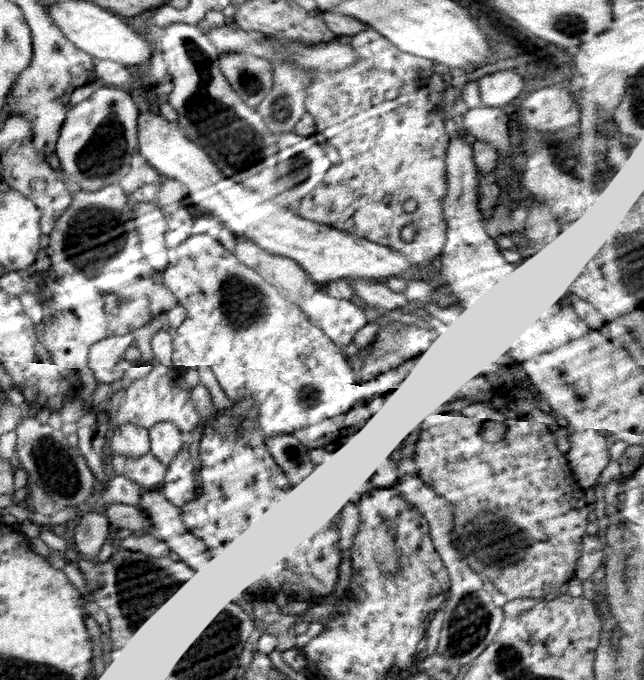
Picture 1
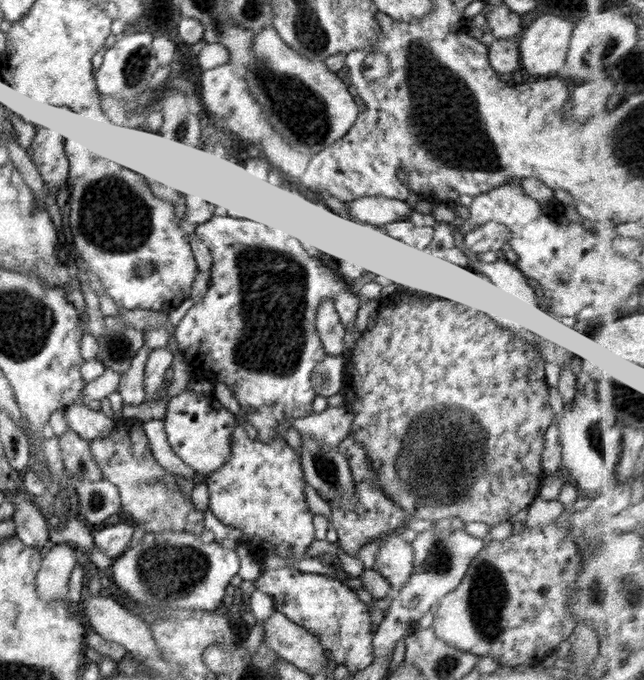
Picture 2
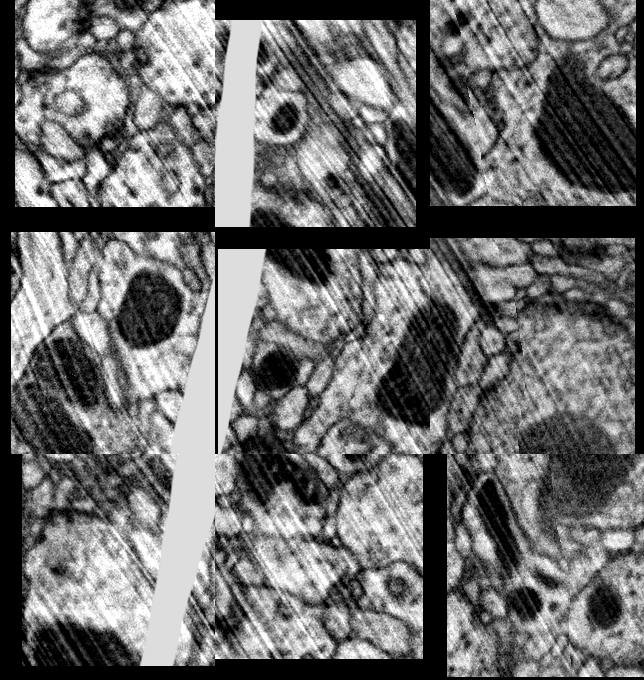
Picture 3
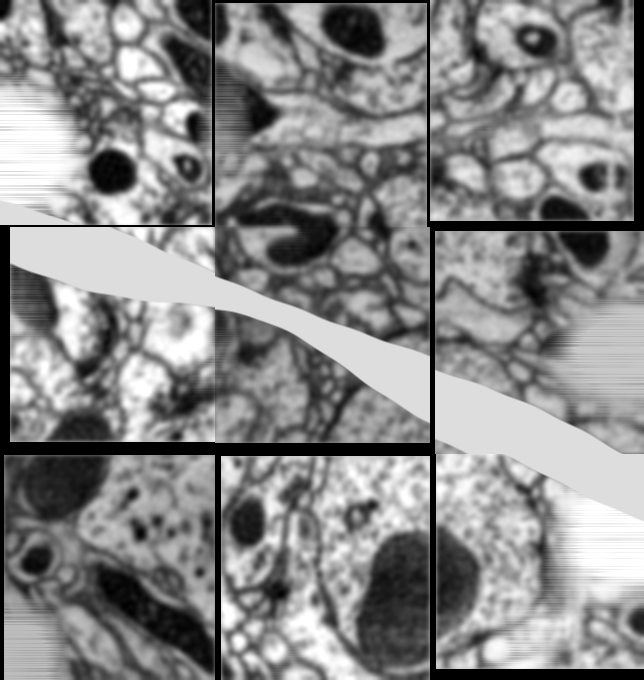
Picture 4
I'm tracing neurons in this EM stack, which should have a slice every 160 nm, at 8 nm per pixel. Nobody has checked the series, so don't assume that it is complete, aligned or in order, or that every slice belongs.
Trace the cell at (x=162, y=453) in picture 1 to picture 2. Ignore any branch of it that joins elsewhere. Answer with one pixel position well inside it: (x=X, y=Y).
(x=160, y=360)

